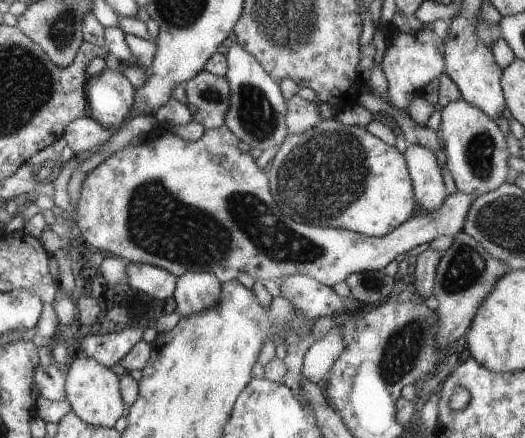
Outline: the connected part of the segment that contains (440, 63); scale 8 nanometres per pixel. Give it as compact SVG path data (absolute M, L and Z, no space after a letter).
M419 30L414 35L399 33L391 43L385 39L385 56L382 67L389 83L387 96L393 107L406 111L417 94L423 97L431 81L446 74L446 55L443 54L443 34L431 30Z

